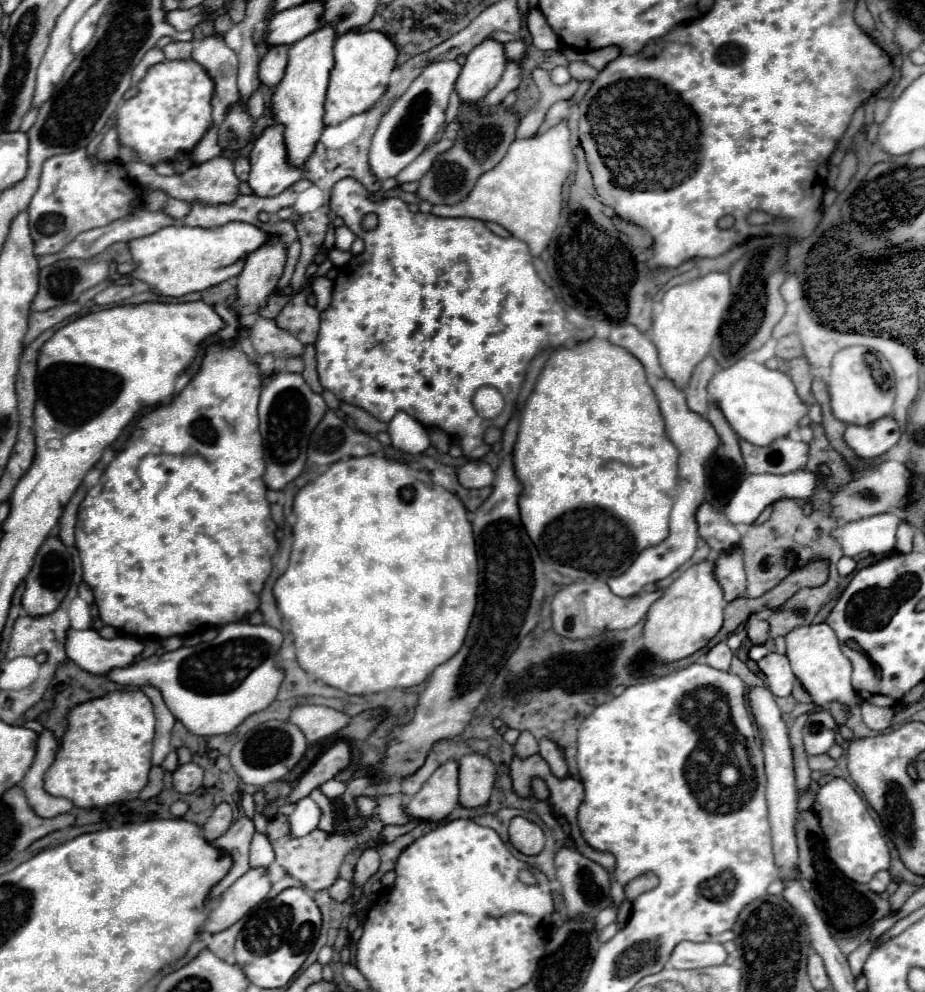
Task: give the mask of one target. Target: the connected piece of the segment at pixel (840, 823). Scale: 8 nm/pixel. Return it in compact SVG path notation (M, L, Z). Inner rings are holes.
M836 777L826 785L822 785L816 791L812 811L816 811L820 827L824 827L824 837L828 839L830 847L830 859L846 877L850 877L856 883L868 883L878 871L888 869L890 865L888 845L880 835L876 821L868 813L866 801L848 781Z

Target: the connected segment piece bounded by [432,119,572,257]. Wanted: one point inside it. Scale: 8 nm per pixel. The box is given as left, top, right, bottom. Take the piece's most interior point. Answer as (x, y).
(523, 193)

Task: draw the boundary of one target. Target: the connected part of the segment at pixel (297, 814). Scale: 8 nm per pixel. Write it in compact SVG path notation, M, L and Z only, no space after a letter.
M304 797L302 801L296 803L296 811L288 819L290 819L290 835L304 837L318 827L320 809L310 797Z

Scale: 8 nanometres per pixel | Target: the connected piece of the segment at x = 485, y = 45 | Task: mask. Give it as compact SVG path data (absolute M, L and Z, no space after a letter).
M486 39L470 51L462 73L456 81L456 91L464 103L476 103L484 99L492 87L500 81L508 59L504 59L504 45L496 39Z

